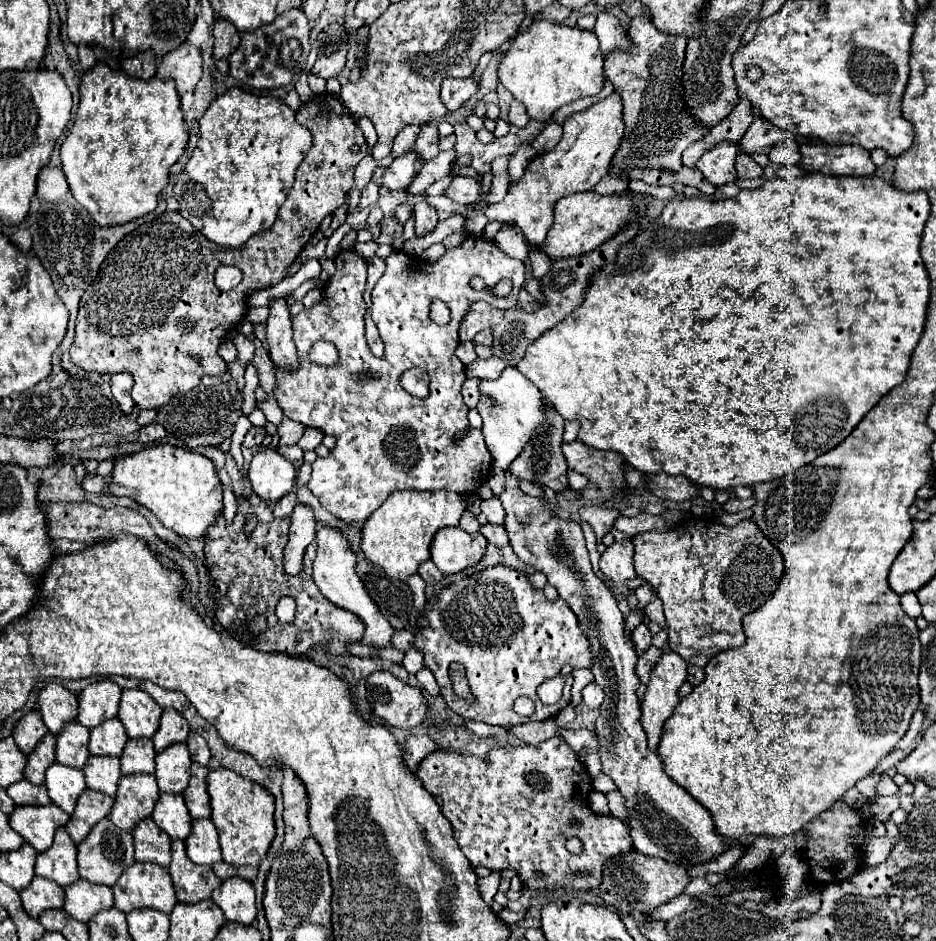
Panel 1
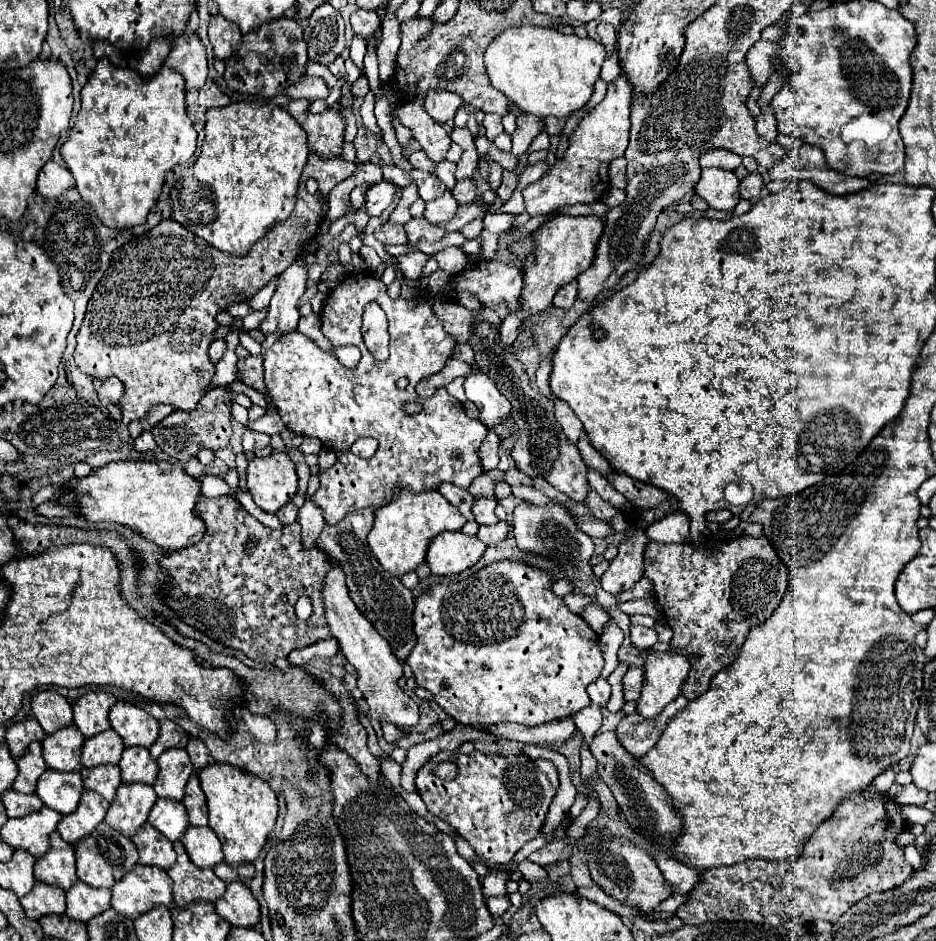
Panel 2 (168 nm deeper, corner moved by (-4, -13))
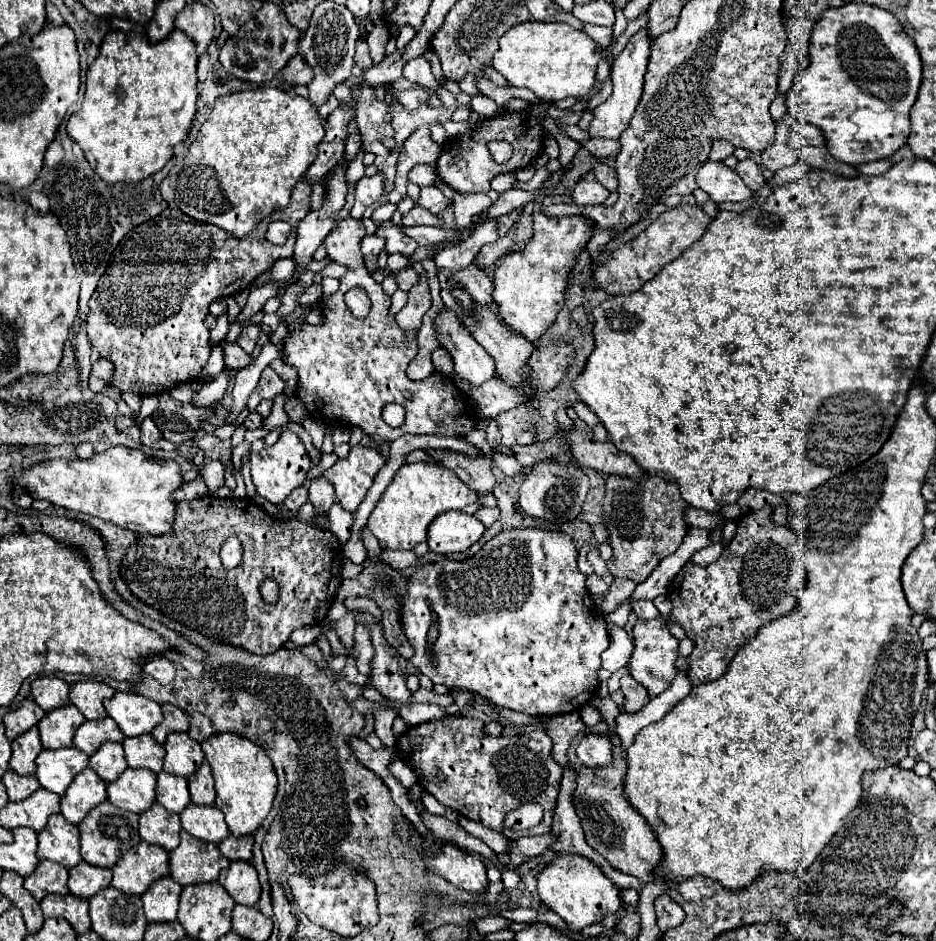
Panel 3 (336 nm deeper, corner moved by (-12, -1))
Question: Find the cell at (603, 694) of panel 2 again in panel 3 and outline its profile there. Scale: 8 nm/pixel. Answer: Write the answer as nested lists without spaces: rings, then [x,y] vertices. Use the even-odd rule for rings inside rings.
[[[611,627],[609,633],[611,633],[611,643],[601,655],[601,669],[615,673],[629,663],[629,657],[633,653],[633,641],[627,637],[625,629]]]

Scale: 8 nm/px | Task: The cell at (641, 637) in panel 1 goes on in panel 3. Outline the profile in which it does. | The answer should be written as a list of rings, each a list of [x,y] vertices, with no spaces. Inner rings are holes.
[[[637,601],[637,603],[633,603],[633,611],[641,621],[651,621],[651,619],[659,617],[659,611],[653,605],[653,601]]]

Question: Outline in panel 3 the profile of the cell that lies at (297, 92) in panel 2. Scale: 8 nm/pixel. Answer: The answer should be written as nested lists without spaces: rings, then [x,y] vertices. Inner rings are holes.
[[[299,53],[289,61],[289,65],[283,69],[283,79],[291,85],[309,85],[313,81],[313,69],[307,65],[305,57]]]

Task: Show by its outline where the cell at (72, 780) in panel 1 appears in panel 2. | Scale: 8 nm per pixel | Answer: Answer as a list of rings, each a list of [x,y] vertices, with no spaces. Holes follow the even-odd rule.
[[[47,769],[37,779],[35,795],[43,801],[45,807],[55,809],[61,815],[69,815],[77,809],[81,793],[83,793],[83,781],[79,771]]]

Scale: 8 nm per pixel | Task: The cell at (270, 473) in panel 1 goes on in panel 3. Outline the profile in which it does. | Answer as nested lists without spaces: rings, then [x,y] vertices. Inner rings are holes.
[[[283,431],[279,441],[273,447],[265,447],[259,453],[251,453],[249,463],[251,463],[251,477],[253,477],[253,483],[257,487],[257,493],[273,505],[283,503],[285,497],[293,489],[301,487],[305,483],[307,471],[311,467],[309,455],[307,455],[305,447],[301,445],[301,439],[291,431]]]

